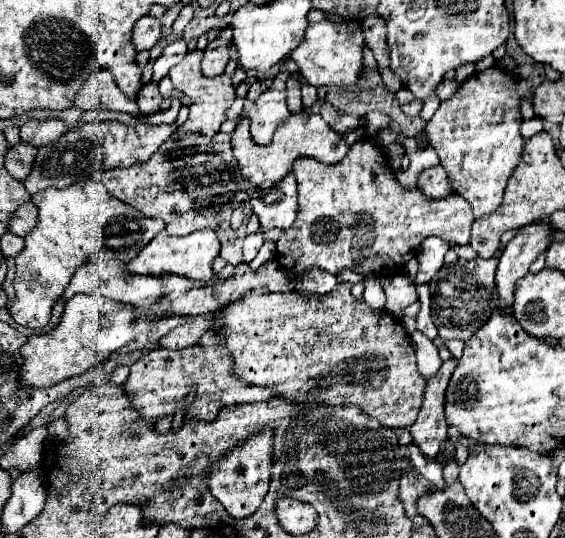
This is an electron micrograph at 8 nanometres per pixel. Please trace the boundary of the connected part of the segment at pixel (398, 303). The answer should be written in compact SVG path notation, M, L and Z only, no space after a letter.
M401 274L383 276L381 278L381 284L383 284L383 290L387 294L387 310L393 316L399 316L403 312L403 308L407 308L409 304L413 304L413 302L419 300L417 290L415 290L415 284L409 282Z

